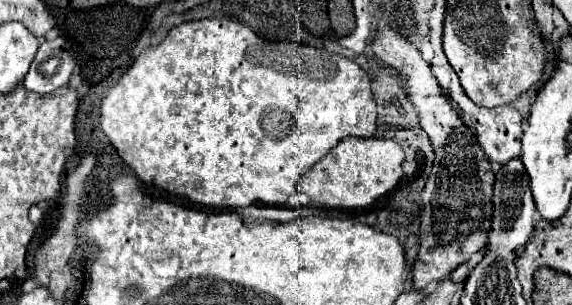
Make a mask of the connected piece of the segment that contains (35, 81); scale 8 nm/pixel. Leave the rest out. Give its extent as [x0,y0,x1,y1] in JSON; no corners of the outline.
[23,37,77,95]

